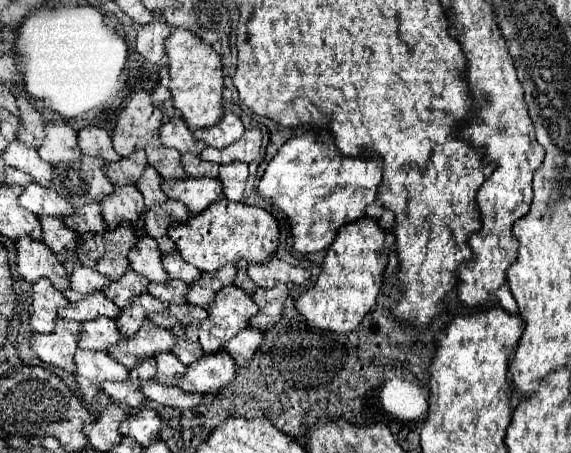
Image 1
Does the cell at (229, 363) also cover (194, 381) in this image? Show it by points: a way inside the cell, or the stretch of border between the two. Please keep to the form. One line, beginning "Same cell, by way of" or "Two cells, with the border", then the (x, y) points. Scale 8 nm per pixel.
Same cell, by way of (215, 382)

